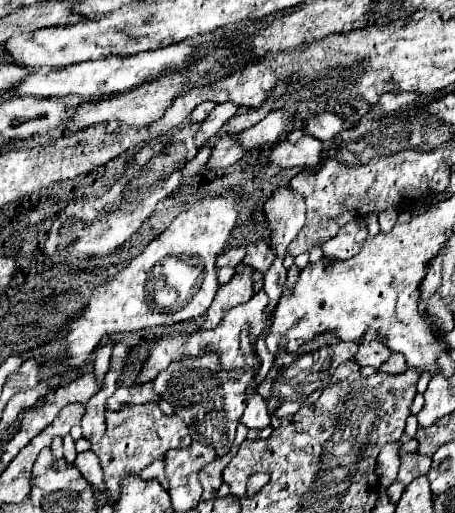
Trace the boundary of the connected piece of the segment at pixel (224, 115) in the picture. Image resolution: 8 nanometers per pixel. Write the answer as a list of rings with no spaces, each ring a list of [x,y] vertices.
[[[226,102],[226,104],[216,106],[216,108],[210,112],[210,116],[204,120],[204,124],[202,124],[202,128],[200,128],[198,136],[196,136],[196,144],[202,146],[202,144],[204,144],[212,134],[216,134],[216,132],[224,126],[224,122],[230,120],[236,112],[238,112],[238,108],[236,108],[236,104],[232,104],[232,102]]]

